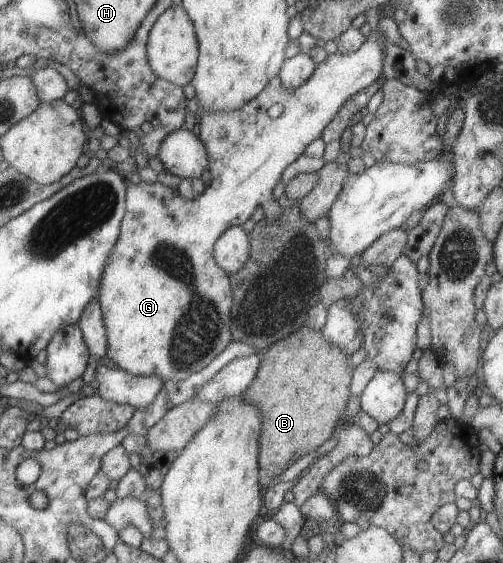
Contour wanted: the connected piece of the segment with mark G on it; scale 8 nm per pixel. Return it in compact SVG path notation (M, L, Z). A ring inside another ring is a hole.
M376 30L364 41L364 44L354 52L351 53L333 53L325 58L325 61L317 64L312 76L304 81L298 88L290 90L286 88L279 77L279 74L273 76L268 84L255 96L252 97L246 104L243 104L240 109L228 109L227 111L200 111L198 121L200 123L200 140L204 143L209 156L209 169L212 174L212 180L205 187L205 191L200 193L196 198L184 198L178 189L172 189L162 185L156 181L152 184L147 184L140 181L138 184L133 184L127 178L126 189L126 204L125 215L121 222L121 231L112 252L108 256L108 260L104 265L104 270L101 276L99 288L99 303L101 304L101 311L104 319L104 326L107 332L107 355L126 372L136 376L156 375L164 381L183 381L191 374L202 370L215 356L218 356L232 341L233 336L230 334L230 308L233 303L233 292L229 274L222 270L215 261L213 255L213 248L219 236L222 236L230 227L241 227L246 220L248 220L258 206L266 208L268 212L272 210L274 196L272 190L280 182L282 172L303 154L304 149L316 138L322 137L322 131L328 123L338 114L338 111L352 94L360 92L363 88L370 86L378 78L382 77L384 66L384 51L383 44L386 42L385 36L380 30Z

